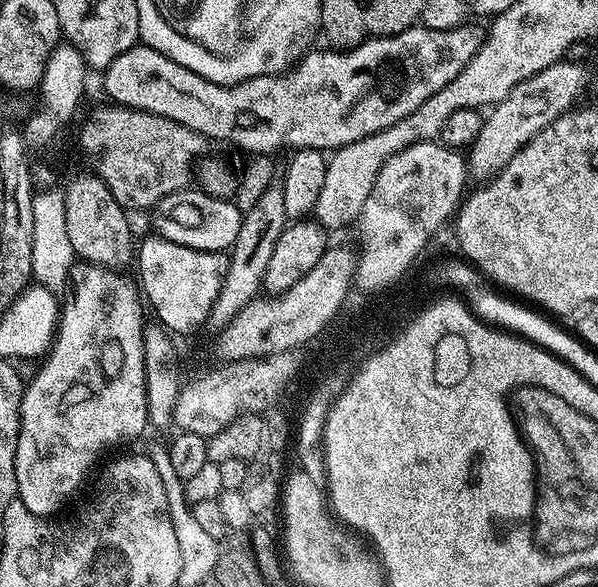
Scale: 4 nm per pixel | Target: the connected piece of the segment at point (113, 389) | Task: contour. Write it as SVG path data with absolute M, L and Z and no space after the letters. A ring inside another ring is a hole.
M87 262L73 263L72 268L70 271L68 271L68 284L70 285L70 287L67 289L67 292L69 291L68 301L66 301L65 304L63 301L62 311L58 316L58 335L52 340L46 355L43 357L42 362L44 362L44 365L42 365L41 368L37 370L36 377L34 377L32 381L30 379L27 381L26 387L24 389L24 397L20 403L20 433L18 434L18 446L16 447L16 495L18 499L20 499L21 502L23 502L23 504L26 506L26 510L30 510L39 516L51 517L53 514L59 513L56 511L58 511L59 508L67 502L68 495L70 495L71 492L83 482L84 475L86 475L88 472L88 467L90 467L91 464L94 463L95 460L107 450L107 448L112 448L115 446L115 444L124 444L127 442L127 440L132 440L135 438L135 436L142 435L144 428L147 429L149 427L148 403L146 402L146 386L144 385L144 334L146 331L146 325L144 325L144 312L146 313L146 308L142 303L142 296L138 291L137 285L133 283L133 281L132 285L131 282L123 276L124 274L125 273L123 271L113 270L112 268L104 268L98 264L90 264Z

